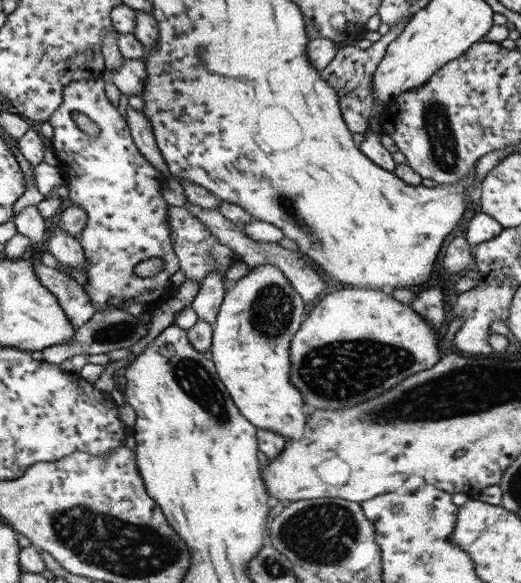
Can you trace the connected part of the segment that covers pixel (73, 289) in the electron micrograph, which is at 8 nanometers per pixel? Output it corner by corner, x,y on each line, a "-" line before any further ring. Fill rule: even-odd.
40,262
33,263
33,272
39,282
56,298
73,328
80,328
95,314
96,310
93,309
82,285
74,281
69,274

